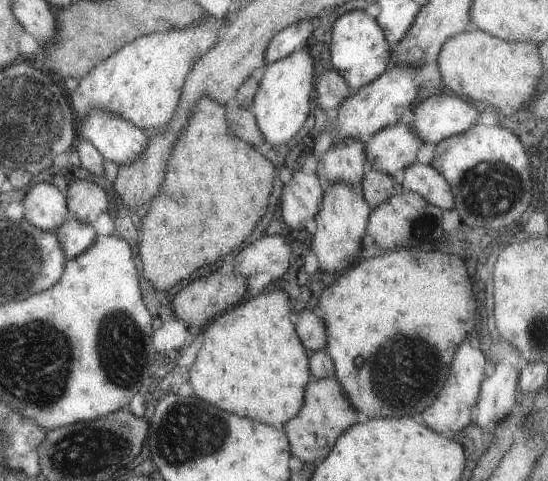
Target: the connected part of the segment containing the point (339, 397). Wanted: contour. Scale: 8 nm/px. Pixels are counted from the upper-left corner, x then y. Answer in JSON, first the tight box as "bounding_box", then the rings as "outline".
{"bounding_box":[281,350,357,465],"outline":[[[324,350],[308,352],[307,366],[311,379],[305,385],[301,408],[281,429],[287,437],[291,455],[315,465],[330,451],[336,438],[356,423],[357,411],[335,380],[332,360]]]}

